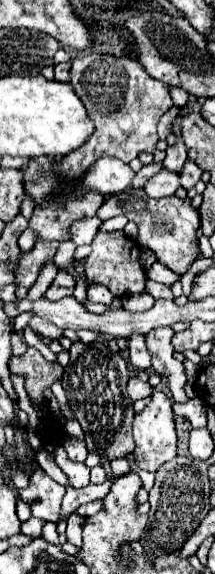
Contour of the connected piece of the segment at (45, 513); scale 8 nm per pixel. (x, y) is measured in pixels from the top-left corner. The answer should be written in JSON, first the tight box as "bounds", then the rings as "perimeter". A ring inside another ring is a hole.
{"bounds":[18,458,66,522],"perimeter":[[[30,458],[30,462],[34,466],[30,474],[30,484],[28,488],[18,490],[18,498],[30,506],[32,516],[56,522],[60,516],[60,502],[64,498],[66,488],[54,482],[48,474],[44,474],[44,470],[34,462],[34,458]]]}

